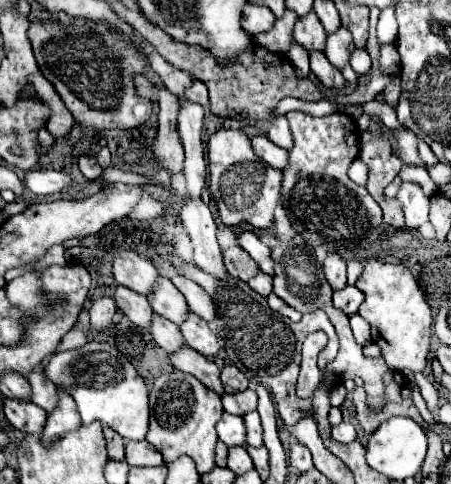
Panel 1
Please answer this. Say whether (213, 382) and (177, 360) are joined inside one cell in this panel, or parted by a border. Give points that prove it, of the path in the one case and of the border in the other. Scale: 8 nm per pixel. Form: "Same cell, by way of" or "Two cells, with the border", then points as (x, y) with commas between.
Same cell, by way of (195, 370)

